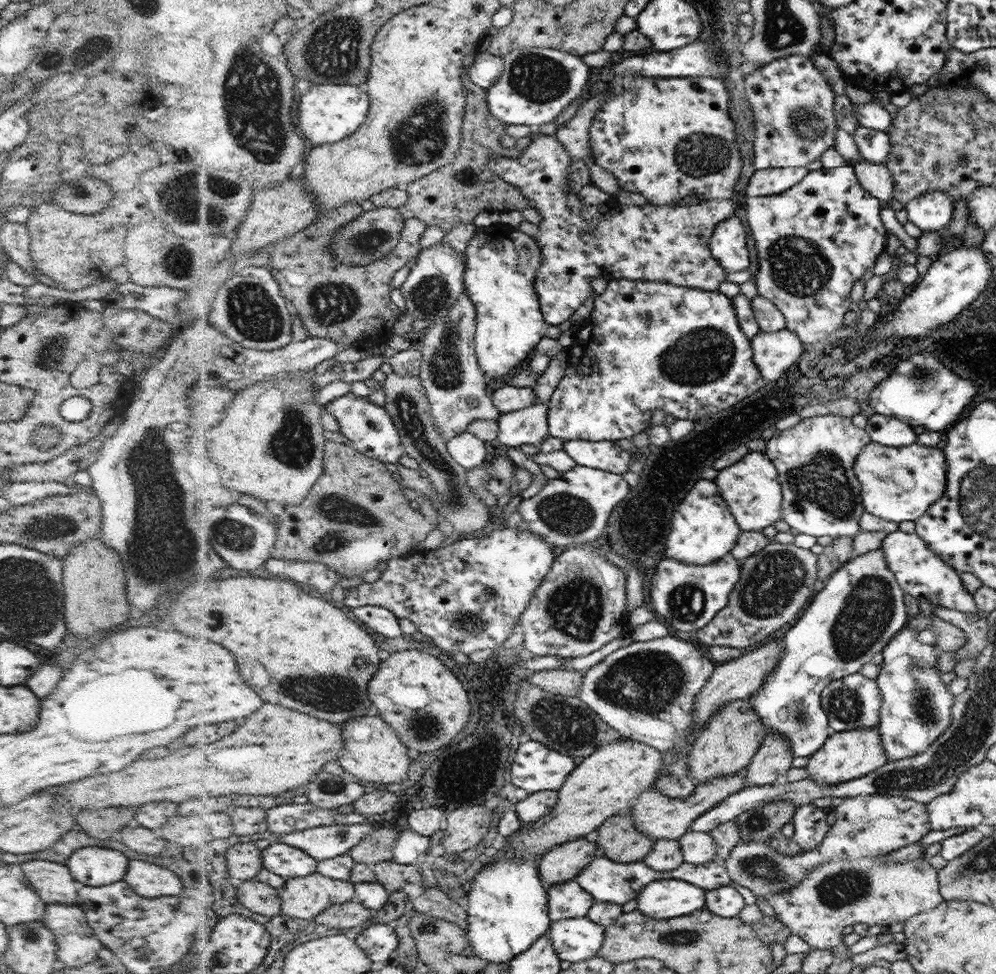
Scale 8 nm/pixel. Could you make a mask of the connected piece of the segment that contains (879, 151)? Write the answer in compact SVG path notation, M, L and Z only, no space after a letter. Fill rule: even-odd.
M860 126L853 130L851 135L856 141L859 153L864 160L871 163L884 164L886 162L889 152L892 150L887 132Z

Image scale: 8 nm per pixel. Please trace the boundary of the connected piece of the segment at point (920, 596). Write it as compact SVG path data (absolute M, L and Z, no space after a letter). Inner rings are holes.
M900 530L888 533L882 550L902 590L918 601L922 614L933 613L940 607L976 613L978 608L973 594L964 588L959 572L946 564L939 554L931 551L916 531L911 534Z

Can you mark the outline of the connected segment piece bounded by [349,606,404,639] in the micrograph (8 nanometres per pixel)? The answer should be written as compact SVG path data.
M362 606L349 611L375 632L390 639L400 638L404 634L400 626L400 617L393 610L379 606Z

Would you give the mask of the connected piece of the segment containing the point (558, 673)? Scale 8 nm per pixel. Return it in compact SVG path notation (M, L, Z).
M565 668L534 671L528 681L552 694L576 697L583 683L583 672Z

